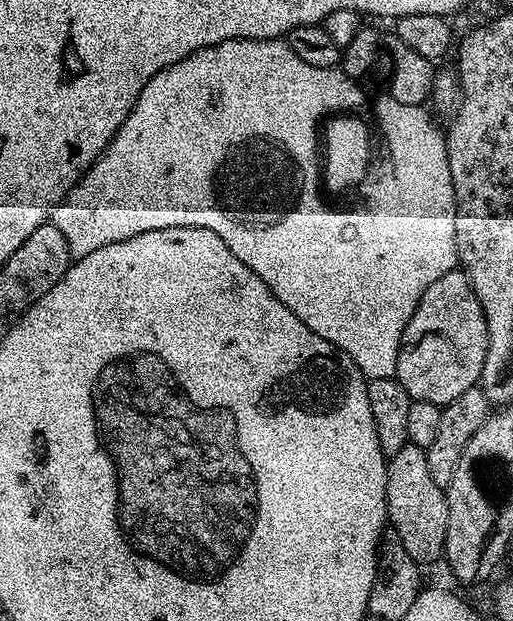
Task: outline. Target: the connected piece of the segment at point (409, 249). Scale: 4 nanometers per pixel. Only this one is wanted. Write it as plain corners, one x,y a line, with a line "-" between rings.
282,38
230,39
229,41
221,41
217,45
209,45
205,49
197,49
197,53
193,53
189,57
185,57
165,69
161,69
151,78
149,85
145,85
141,89
141,93
137,97
137,101
133,105
129,117
125,117
121,129
117,129
117,133
113,137
111,144
104,149
97,162
75,182
73,189
68,195
52,209
49,222
57,225
57,229
61,229
61,234
65,236
65,241
69,241
69,249
71,250
72,256
75,257
84,255
85,253
93,253
93,249
101,249
105,245
113,245
117,241
125,241
129,237
137,237
137,233
149,233
150,231
173,229
174,227
200,227
201,229
210,229
211,232
217,233
217,237
221,237
221,241
225,241
225,245
229,245
229,250
233,252
233,257
237,257
237,261
242,261
244,265
249,265
249,269
253,269
253,273
257,273
257,277
261,277
261,281
265,281
265,285
269,285
269,289
275,294
277,301
281,301
281,305
285,305
285,309
289,309
301,322
309,325
309,329
313,329
313,333
317,333
317,337
325,337
325,341
329,341
334,347
338,347
340,351
347,354
357,365
357,369
364,377
368,380
393,379
395,378
395,370
397,369
397,353
401,345
401,337
403,336
405,325
409,325
409,317
413,317
413,309
417,309
417,305
421,301
425,289
429,289
429,285
433,285
433,281
437,281
437,277
445,277
445,273
456,270
459,254
455,248
455,194
453,193
453,181
449,173
447,140
444,132
440,128
438,131
430,117
427,116
428,108
426,106
401,105
401,101
393,101
390,94
383,93
378,96
379,119
385,119
385,109
391,107
391,129
395,133
395,141
397,141
399,153
401,153
399,159
395,159
395,173
390,174
387,201
371,199
371,207
364,207
363,211
353,211
348,212
347,215
343,215
342,212
327,211
327,207
323,207
323,203
319,203
319,199
315,199
315,143
311,143
311,127
315,127
315,115
319,115
319,111
326,111
329,107
351,107
351,103
359,103
359,94
362,91
364,91
364,88
356,80
349,78
342,69
318,67
317,65
308,65
305,61
301,61
301,57
297,57
297,53
293,53
293,49

